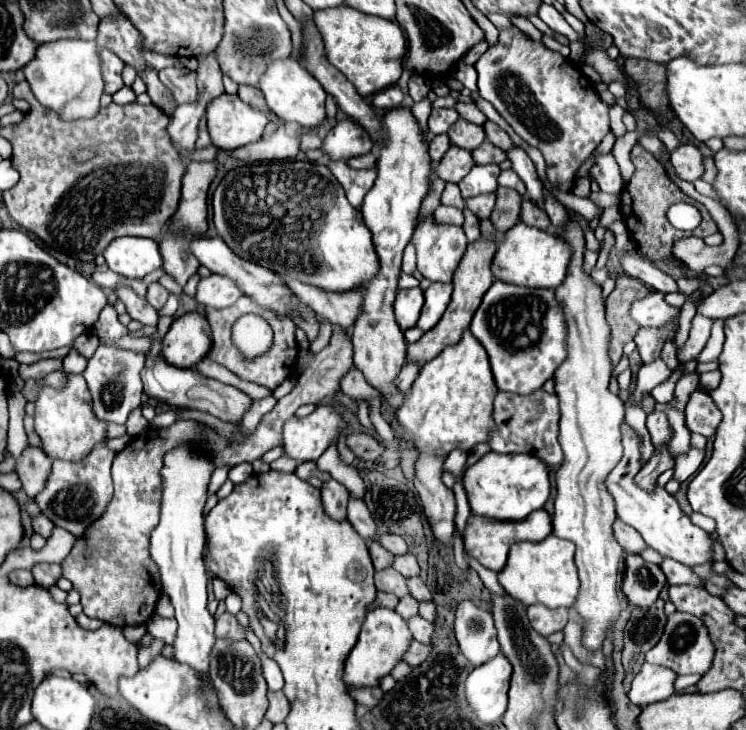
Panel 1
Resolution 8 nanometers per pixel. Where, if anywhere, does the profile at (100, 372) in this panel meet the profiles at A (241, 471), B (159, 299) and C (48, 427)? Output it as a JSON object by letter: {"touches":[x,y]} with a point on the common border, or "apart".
{"A":"apart","B":"apart","C":{"touches":[91,401]}}

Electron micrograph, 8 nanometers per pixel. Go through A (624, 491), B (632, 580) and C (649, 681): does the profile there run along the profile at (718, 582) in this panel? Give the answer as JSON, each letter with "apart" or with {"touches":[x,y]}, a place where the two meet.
{"A":{"touches":[702,564]},"B":"apart","C":"apart"}

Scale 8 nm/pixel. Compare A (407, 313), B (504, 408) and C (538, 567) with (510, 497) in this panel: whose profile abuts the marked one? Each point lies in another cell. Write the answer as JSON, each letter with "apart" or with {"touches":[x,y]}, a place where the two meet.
{"A":"apart","B":{"touches":[521,453]},"C":"apart"}

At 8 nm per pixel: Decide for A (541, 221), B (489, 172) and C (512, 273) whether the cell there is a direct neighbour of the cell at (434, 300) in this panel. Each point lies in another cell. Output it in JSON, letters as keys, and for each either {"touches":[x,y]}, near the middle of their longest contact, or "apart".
{"A":"apart","B":"apart","C":"apart"}

